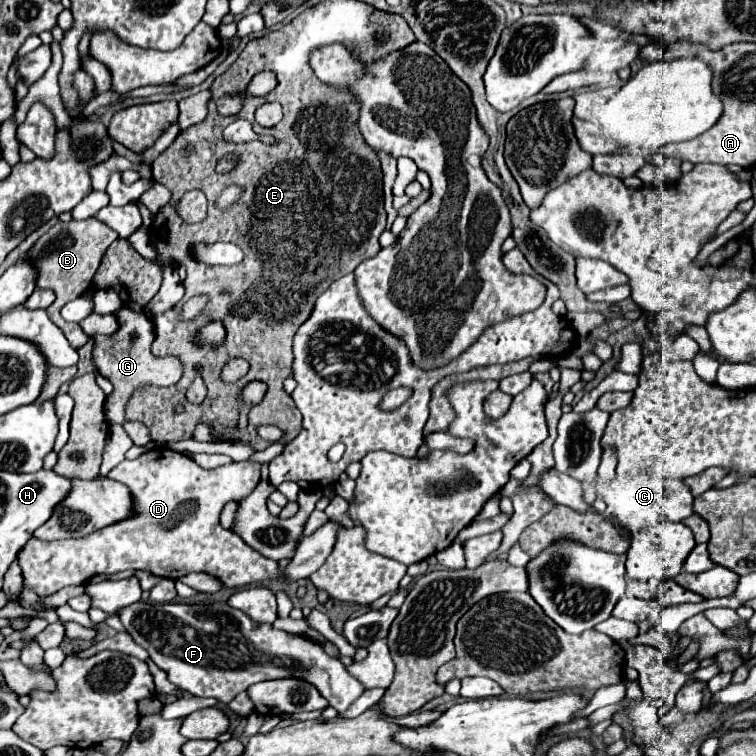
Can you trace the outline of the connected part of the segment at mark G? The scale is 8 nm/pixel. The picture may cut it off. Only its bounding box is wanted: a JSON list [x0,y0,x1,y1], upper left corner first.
[94,306,182,446]

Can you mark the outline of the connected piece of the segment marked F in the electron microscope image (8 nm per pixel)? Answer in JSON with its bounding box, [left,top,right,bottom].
[116,600,364,712]

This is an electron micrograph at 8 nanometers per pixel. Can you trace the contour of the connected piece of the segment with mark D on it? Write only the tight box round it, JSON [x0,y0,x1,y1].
[20,448,338,596]

